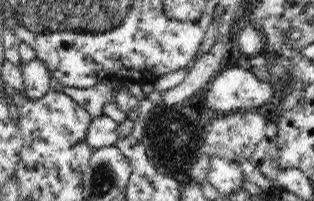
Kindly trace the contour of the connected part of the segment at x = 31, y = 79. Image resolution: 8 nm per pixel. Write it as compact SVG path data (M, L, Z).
M39 58L21 65L22 93L29 101L36 102L50 92L50 71Z

